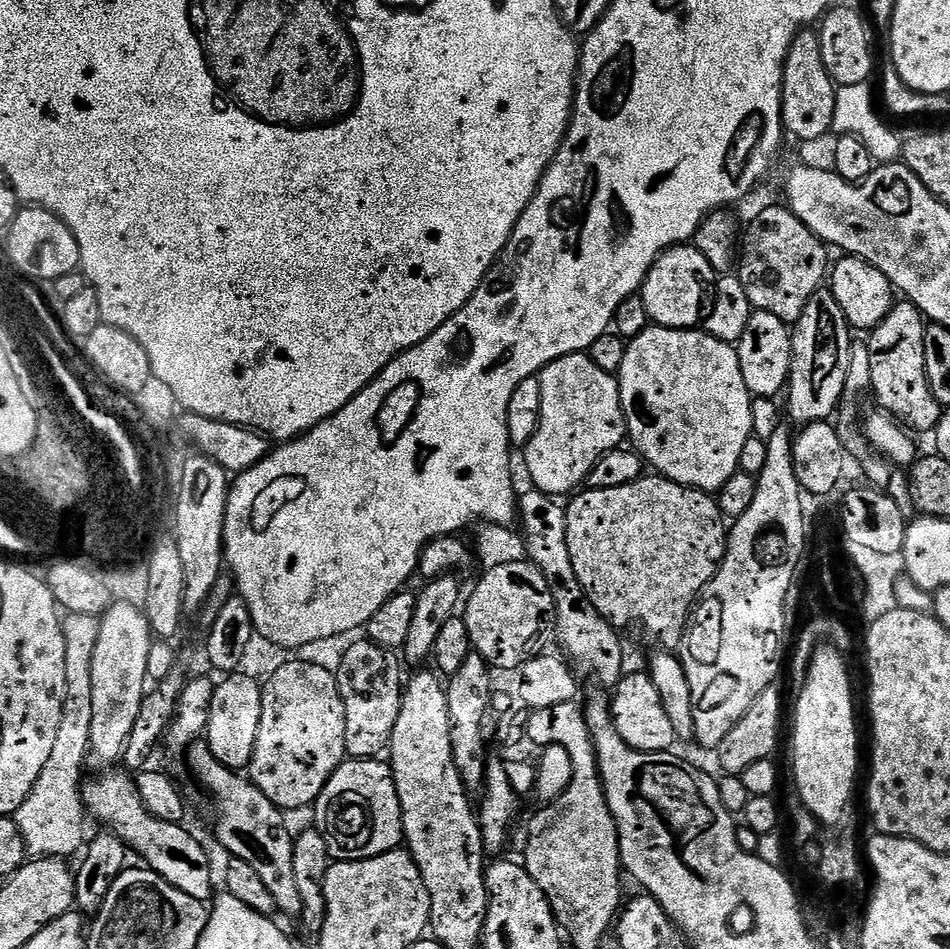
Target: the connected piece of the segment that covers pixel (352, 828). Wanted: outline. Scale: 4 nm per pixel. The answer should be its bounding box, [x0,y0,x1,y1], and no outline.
[315,758,404,861]

